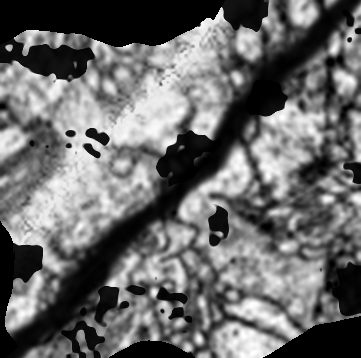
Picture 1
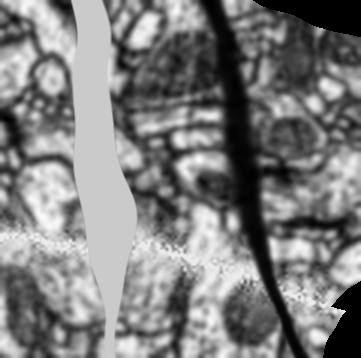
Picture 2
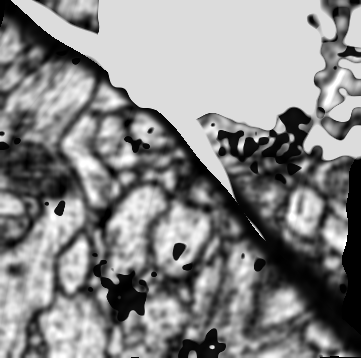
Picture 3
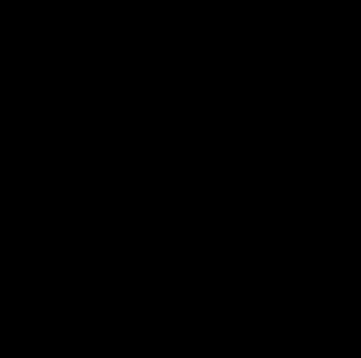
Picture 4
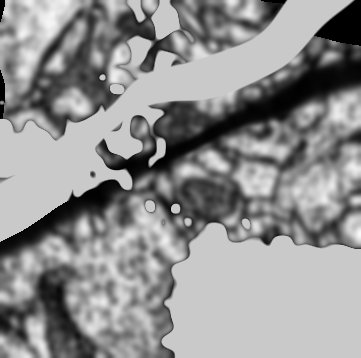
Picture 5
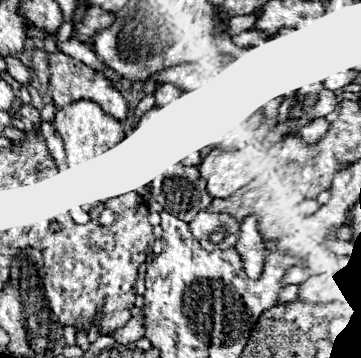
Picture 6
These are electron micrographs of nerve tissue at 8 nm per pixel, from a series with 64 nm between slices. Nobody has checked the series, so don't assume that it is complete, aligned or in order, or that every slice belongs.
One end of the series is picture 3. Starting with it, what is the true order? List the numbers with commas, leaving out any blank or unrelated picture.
3, 2, 1, 6, 5

